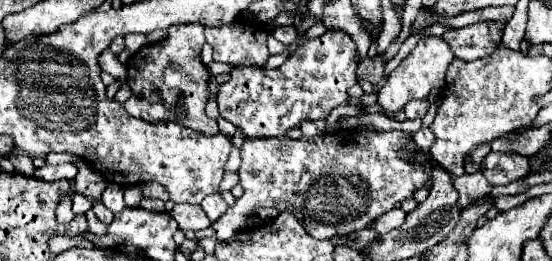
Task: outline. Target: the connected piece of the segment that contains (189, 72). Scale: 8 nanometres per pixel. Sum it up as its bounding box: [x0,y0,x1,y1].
[124,24,218,136]

